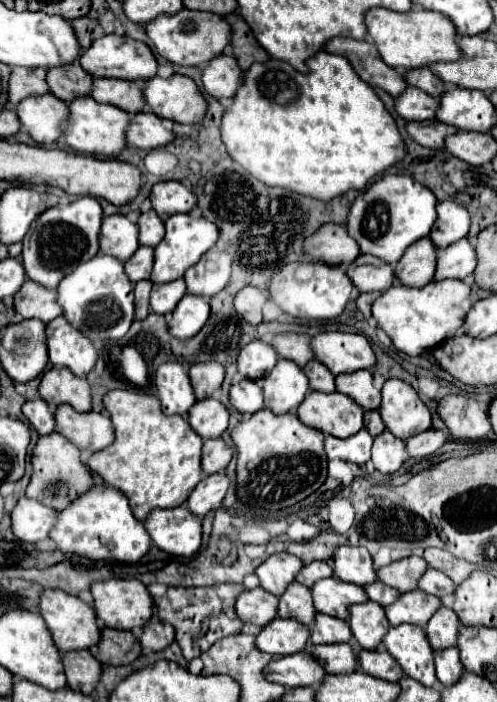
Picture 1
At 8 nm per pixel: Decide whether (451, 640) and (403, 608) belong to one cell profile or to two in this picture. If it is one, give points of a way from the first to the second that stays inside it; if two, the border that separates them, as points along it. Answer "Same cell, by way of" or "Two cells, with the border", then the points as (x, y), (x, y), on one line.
Two cells, with the border (424, 627), (429, 623), (429, 620), (435, 615), (435, 612), (437, 612), (439, 608), (442, 608), (446, 604)

